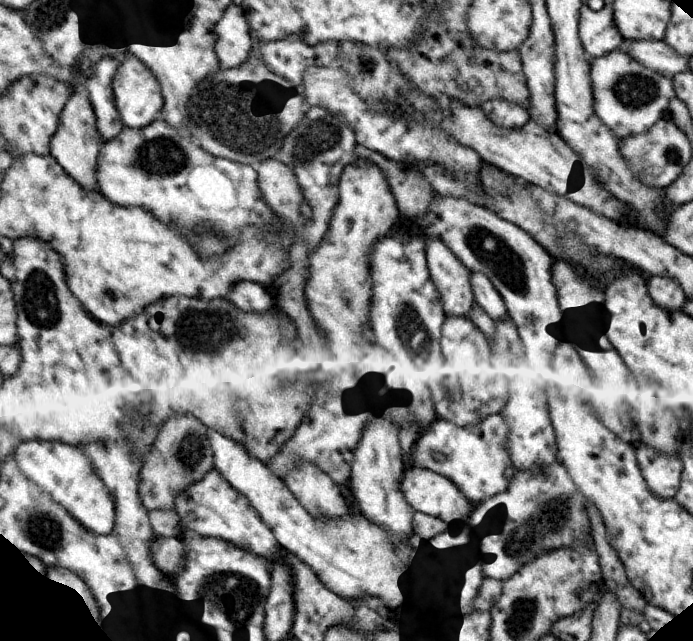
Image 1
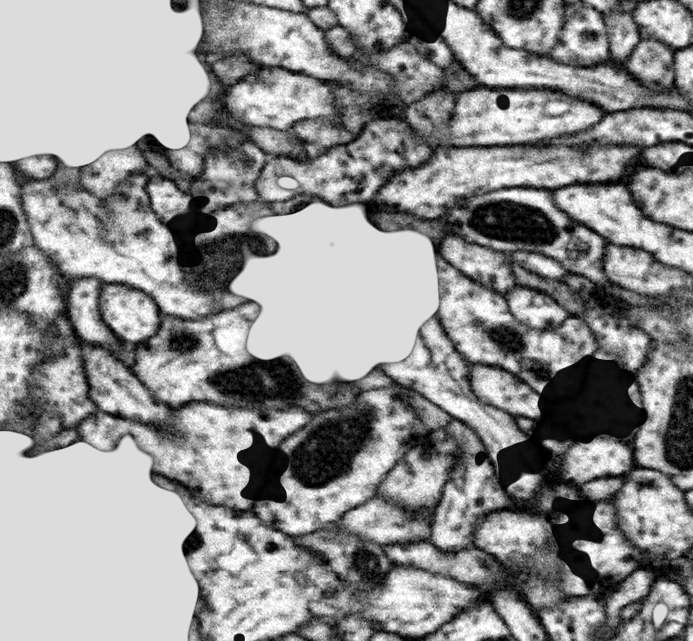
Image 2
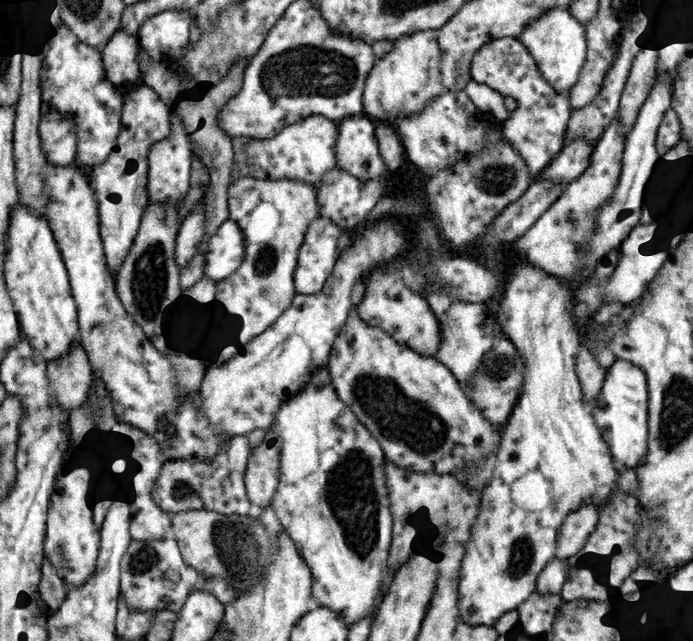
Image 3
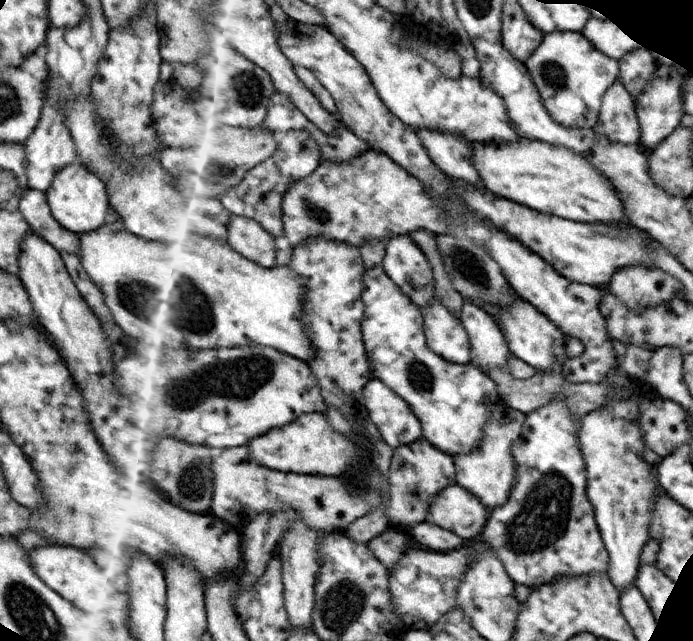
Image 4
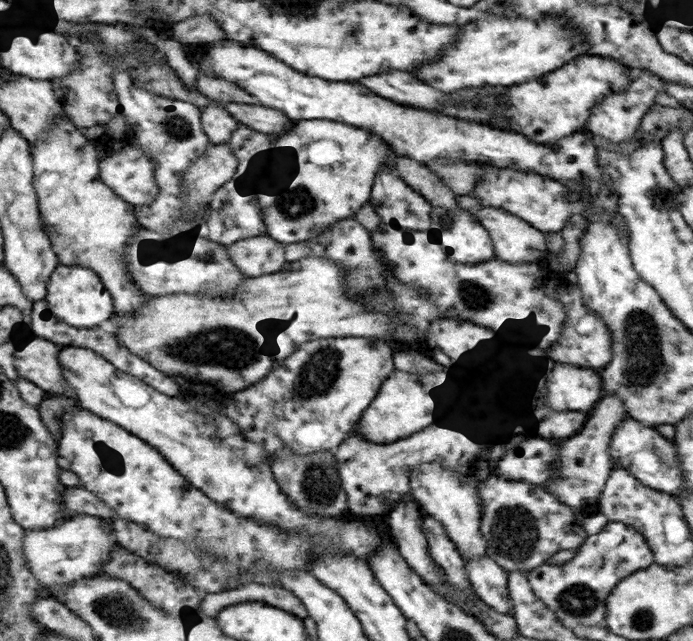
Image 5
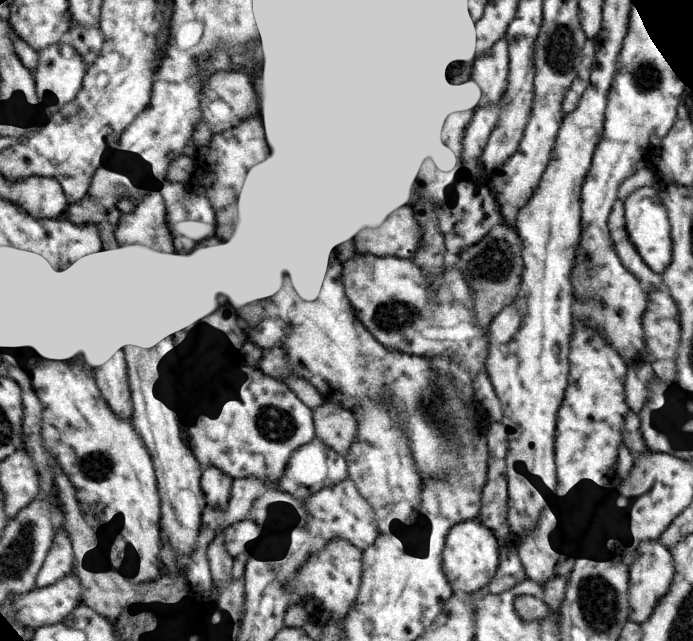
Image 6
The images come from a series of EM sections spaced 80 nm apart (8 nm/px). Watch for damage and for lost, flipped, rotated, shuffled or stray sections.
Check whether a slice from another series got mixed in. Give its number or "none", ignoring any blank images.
none

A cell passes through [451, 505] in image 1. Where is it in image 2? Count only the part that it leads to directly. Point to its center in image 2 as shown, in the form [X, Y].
[599, 458]

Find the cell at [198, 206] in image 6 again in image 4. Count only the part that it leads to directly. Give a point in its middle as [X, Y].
[489, 350]

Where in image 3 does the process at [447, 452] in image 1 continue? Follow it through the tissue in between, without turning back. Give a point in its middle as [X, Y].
[304, 151]

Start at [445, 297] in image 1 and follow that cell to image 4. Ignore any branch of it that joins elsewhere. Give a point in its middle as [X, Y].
[402, 260]

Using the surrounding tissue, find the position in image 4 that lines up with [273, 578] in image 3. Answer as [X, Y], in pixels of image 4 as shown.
[152, 199]

